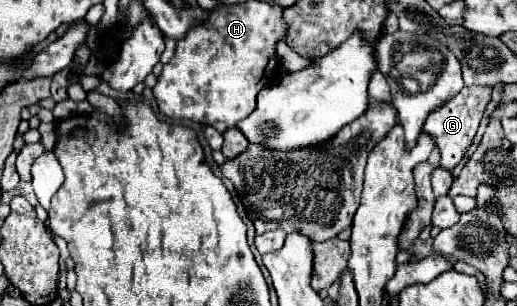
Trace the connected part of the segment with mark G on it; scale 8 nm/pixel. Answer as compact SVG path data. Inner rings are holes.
M472 85L472 87L464 87L456 97L448 99L444 105L440 105L438 109L434 109L428 117L426 117L426 123L424 123L424 131L430 133L436 143L438 143L438 149L442 153L442 161L440 161L440 167L444 169L454 169L466 149L470 147L478 127L480 127L480 121L482 121L482 115L488 107L492 99L492 87L490 85Z

